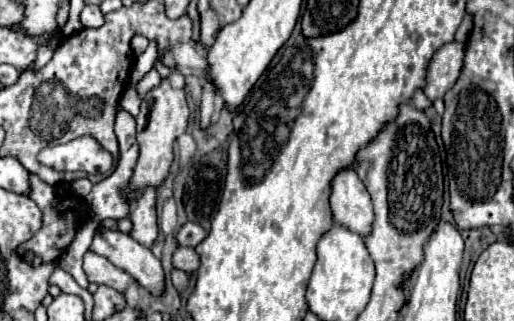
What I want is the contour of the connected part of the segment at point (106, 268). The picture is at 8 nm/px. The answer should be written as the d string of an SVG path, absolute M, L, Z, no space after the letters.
M86 252L86 256L84 256L84 272L86 272L90 282L106 284L106 286L112 286L112 288L116 288L120 292L124 292L132 284L138 284L128 272L122 272L110 260L106 260L104 256L98 256L94 252Z

